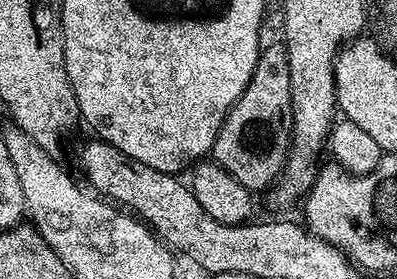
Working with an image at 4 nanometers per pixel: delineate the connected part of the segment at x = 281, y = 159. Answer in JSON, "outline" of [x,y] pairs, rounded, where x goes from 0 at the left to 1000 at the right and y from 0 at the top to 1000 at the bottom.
{"outline":[[[695,151],[657,183],[620,323],[574,398],[529,559],[640,695],[708,642],[736,523],[736,312],[725,179]]]}

